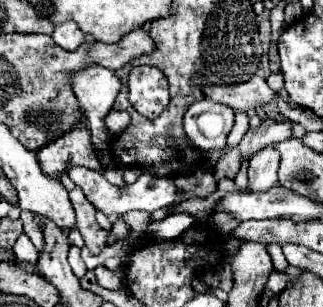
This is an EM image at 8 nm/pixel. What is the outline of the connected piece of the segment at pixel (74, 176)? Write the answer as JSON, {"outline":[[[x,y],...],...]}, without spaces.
{"outline":[[[73,166],[73,168],[69,170],[69,178],[83,190],[85,198],[87,198],[99,212],[103,212],[105,216],[111,216],[111,214],[123,216],[123,214],[129,212],[129,210],[155,212],[155,210],[159,210],[159,208],[169,206],[177,196],[181,196],[181,192],[175,188],[173,180],[155,180],[149,172],[141,174],[135,184],[123,186],[123,188],[113,186],[111,182],[107,182],[101,172],[93,172],[91,168],[83,168],[83,166]]]}

